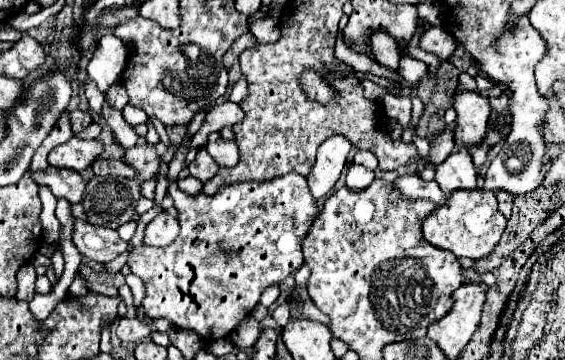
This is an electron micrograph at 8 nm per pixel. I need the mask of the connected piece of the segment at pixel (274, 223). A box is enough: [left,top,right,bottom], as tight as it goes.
[127,173,319,341]

